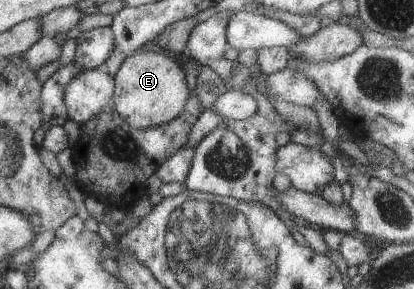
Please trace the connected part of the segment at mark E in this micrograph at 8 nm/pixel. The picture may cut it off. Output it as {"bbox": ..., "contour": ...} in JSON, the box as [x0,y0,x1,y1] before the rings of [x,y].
{"bbox":[113,46,191,129],"contour":[[[152,46],[134,52],[120,64],[113,77],[113,109],[132,128],[149,129],[174,120],[191,93],[177,57]]]}

